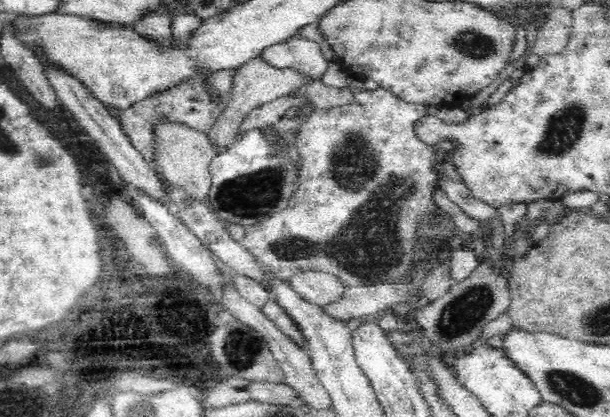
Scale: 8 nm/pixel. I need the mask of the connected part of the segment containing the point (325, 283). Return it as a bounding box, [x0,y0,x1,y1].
[287,271,347,306]

